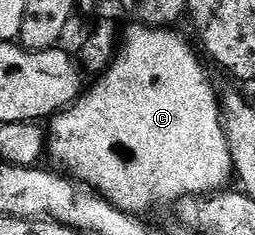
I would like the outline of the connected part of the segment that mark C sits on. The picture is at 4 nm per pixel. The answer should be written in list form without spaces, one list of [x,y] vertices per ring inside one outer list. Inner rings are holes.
[[[131,22],[130,28],[123,30],[120,35],[118,50],[114,52],[114,59],[106,66],[106,70],[93,80],[94,84],[87,86],[82,94],[64,111],[49,120],[48,130],[44,135],[44,151],[54,163],[59,163],[61,170],[67,176],[73,177],[77,182],[87,186],[91,191],[103,195],[116,209],[126,211],[130,215],[145,216],[145,211],[153,207],[162,207],[165,203],[174,205],[179,199],[187,195],[208,195],[211,192],[221,192],[226,183],[234,175],[232,155],[228,149],[226,134],[222,128],[222,108],[220,106],[219,92],[214,92],[202,63],[198,60],[199,52],[190,48],[190,43],[182,35],[177,35],[174,29],[155,29],[147,27],[145,23]]]

